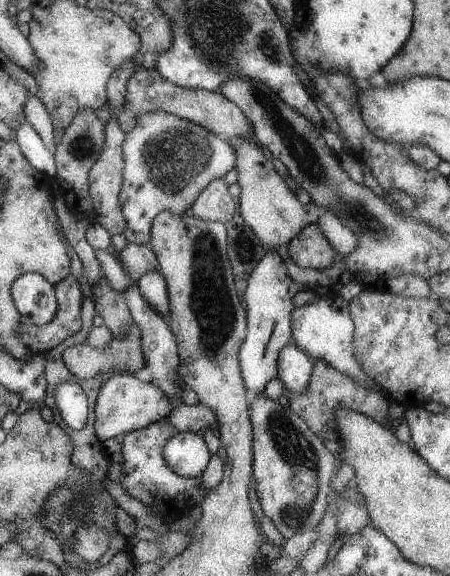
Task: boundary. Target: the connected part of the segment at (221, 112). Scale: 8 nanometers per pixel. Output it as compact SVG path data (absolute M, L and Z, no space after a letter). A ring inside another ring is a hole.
M141 68L130 76L130 80L126 84L125 110L133 113L137 119L144 114L157 111L169 113L195 124L203 125L211 132L222 135L227 140L234 137L253 137L253 125L249 118L238 105L231 102L223 94L177 86L164 78L161 72L157 72L157 69Z

